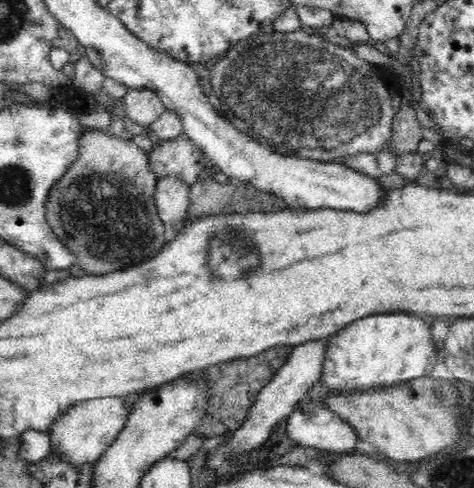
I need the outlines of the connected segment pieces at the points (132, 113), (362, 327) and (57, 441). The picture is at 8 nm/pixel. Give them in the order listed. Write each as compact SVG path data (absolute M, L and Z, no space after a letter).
M129 87L122 102L128 118L145 127L150 127L166 110L162 100L150 88Z
M391 313L356 320L329 338L321 382L329 393L388 388L428 376L440 357L429 326L418 316Z
M108 396L83 400L71 405L48 429L50 432L51 452L61 456L74 470L84 464L94 464L106 449L117 440L126 426L129 411L125 407L125 397Z

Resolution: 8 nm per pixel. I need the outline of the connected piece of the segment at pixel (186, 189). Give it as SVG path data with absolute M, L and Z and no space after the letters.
M176 176L159 178L154 195L158 216L168 224L186 215L190 206L191 186Z

